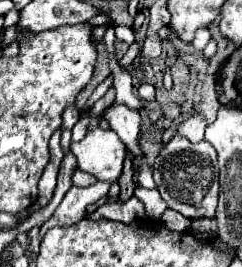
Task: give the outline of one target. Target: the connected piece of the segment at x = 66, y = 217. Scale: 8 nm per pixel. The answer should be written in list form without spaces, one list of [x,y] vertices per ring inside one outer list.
[[[97,181],[91,187],[71,187],[69,193],[63,197],[61,205],[57,207],[57,211],[51,215],[51,219],[47,219],[43,223],[43,231],[51,229],[55,225],[67,225],[67,223],[81,221],[87,213],[87,205],[105,197],[109,187],[111,187],[111,183],[107,183],[107,181]]]

